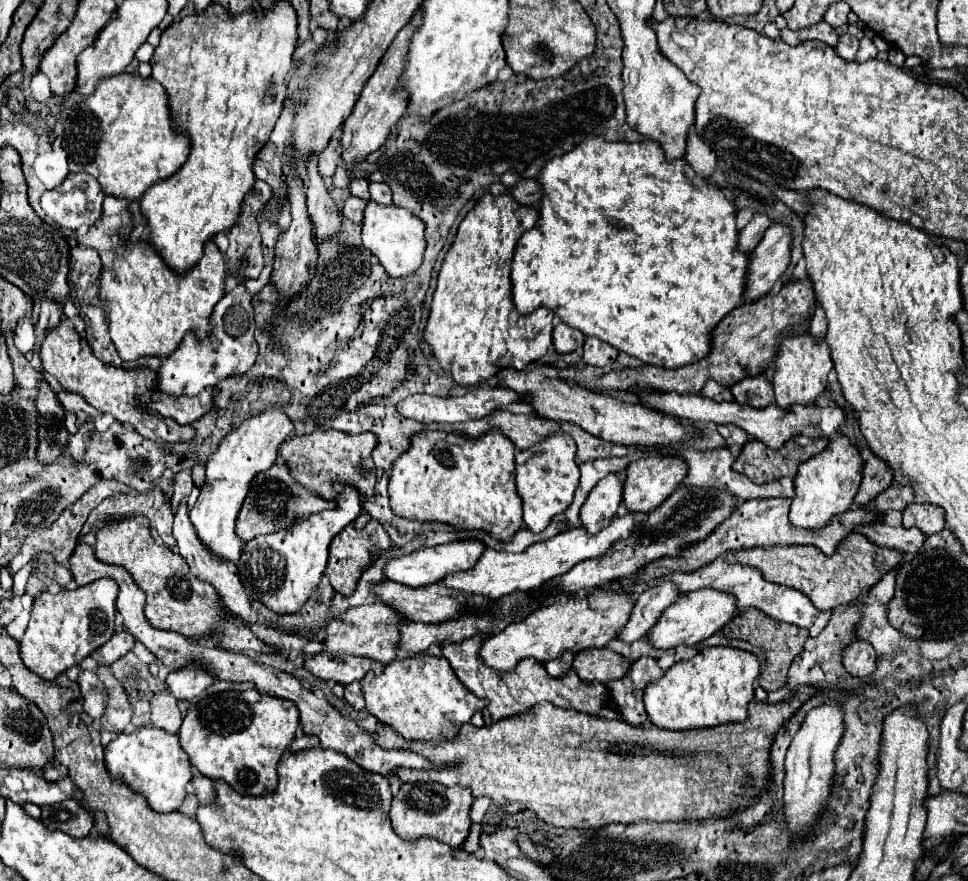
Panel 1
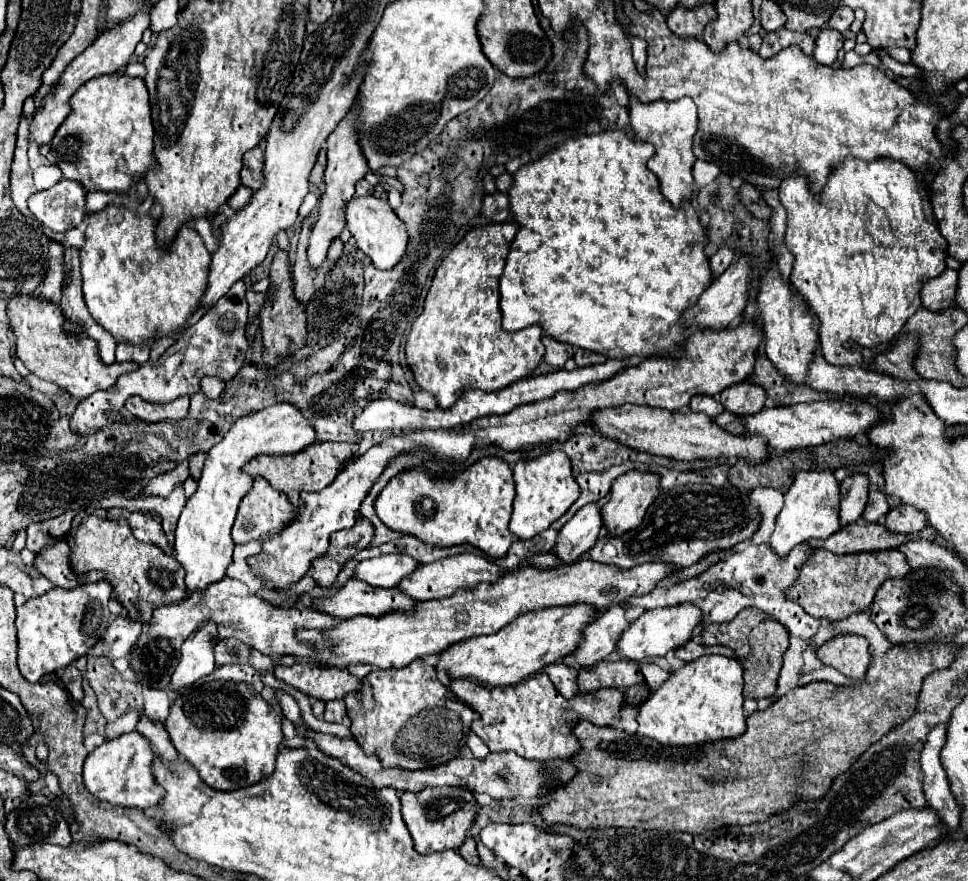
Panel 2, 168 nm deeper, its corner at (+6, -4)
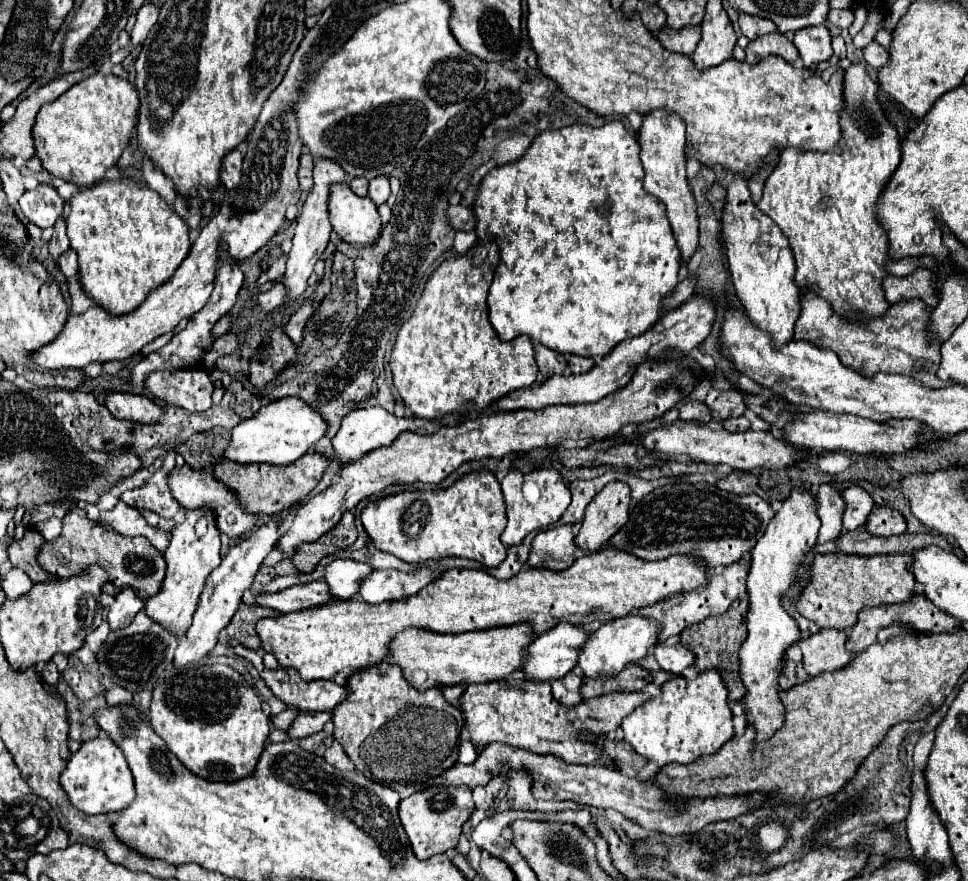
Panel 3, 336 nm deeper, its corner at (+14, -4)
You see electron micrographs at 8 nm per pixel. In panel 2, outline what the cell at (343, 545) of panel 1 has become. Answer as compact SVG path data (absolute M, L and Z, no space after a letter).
M358 517L356 525L352 529L334 533L330 537L328 551L322 557L314 559L314 563L312 563L314 581L322 587L330 587L336 581L336 575L340 573L342 565L350 557L354 557L358 551L366 549L372 539L374 539L374 527L364 517Z

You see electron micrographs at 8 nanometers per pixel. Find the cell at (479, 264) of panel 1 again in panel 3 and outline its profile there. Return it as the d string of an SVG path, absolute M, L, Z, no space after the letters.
M474 249L442 261L430 275L412 317L400 327L390 357L394 385L406 407L424 419L458 413L466 403L484 409L506 393L536 381L538 367L528 335L500 341L488 321L486 295L494 267L474 263Z

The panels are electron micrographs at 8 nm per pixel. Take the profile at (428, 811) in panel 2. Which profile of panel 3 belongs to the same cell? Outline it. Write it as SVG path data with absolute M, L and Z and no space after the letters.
M434 785L424 791L416 791L400 801L400 821L406 829L410 845L418 859L428 859L432 855L444 853L458 845L462 825L470 817L474 807L472 791L466 787L446 787Z

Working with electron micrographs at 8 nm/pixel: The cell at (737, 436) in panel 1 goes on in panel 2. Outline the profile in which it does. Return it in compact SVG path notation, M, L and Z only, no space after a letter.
M724 411L720 413L716 419L714 419L722 429L726 429L728 433L734 433L734 435L742 435L746 433L746 429L742 429L742 417L730 413L730 411Z

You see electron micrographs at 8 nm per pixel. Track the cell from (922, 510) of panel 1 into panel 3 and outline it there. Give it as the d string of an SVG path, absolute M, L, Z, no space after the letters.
M876 507L868 521L866 529L878 537L892 537L892 535L902 535L906 531L906 519L898 509L892 507Z

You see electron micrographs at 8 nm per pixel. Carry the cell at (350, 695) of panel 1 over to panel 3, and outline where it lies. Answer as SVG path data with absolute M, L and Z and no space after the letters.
M302 711L294 723L290 725L288 729L288 737L290 739L302 739L302 737L308 737L312 733L318 733L324 729L324 725L332 719L330 713L326 711Z

